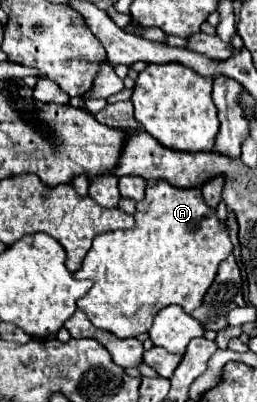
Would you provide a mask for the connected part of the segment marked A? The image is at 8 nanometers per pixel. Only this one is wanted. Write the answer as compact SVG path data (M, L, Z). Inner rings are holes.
M158 181L146 189L146 199L136 203L134 219L136 225L132 229L98 235L80 271L74 273L76 279L92 279L94 283L92 289L78 299L78 307L88 315L94 327L112 331L118 337L136 337L146 333L162 307L176 303L188 313L200 307L208 287L212 285L212 279L216 277L218 265L234 249L230 241L230 229L218 219L216 209L204 203L200 187L180 189L172 187L168 181Z

